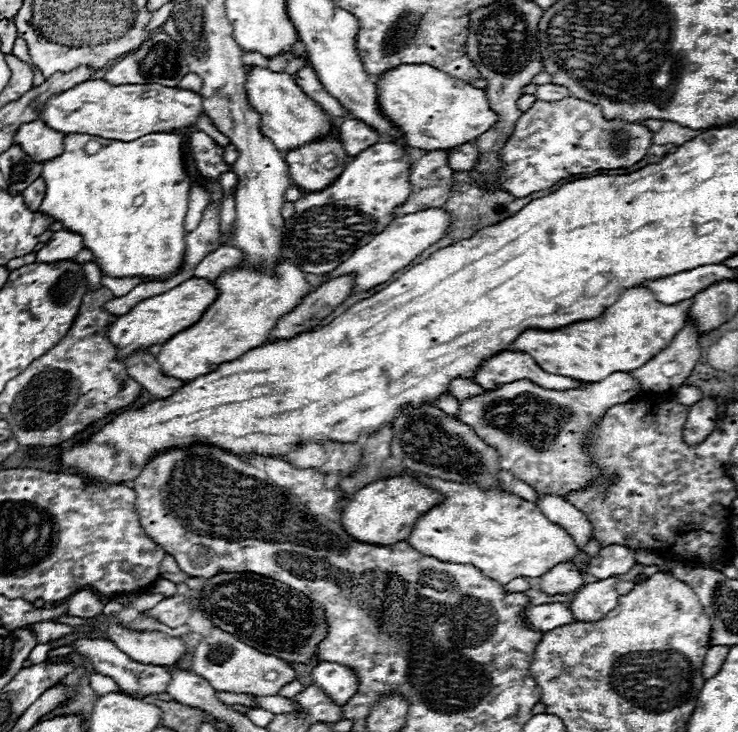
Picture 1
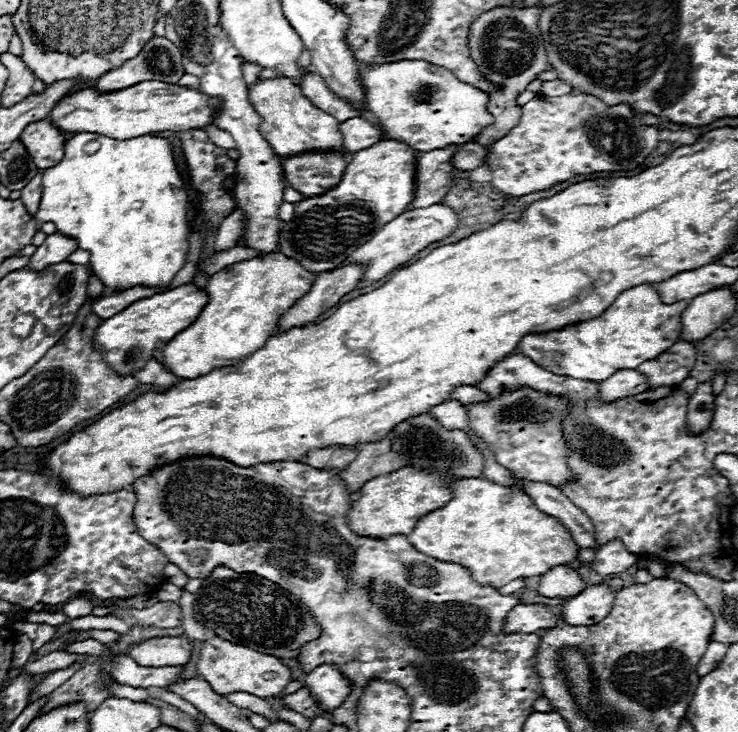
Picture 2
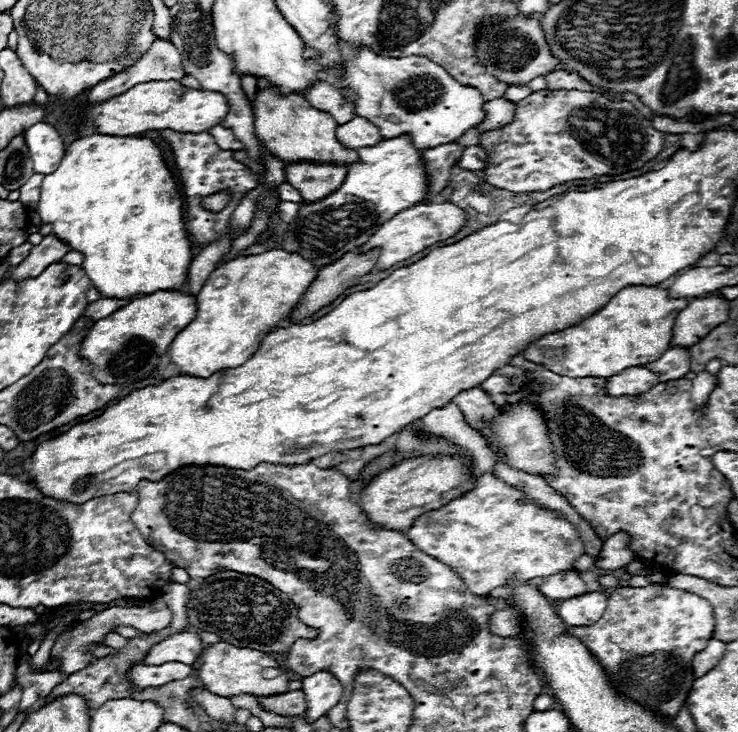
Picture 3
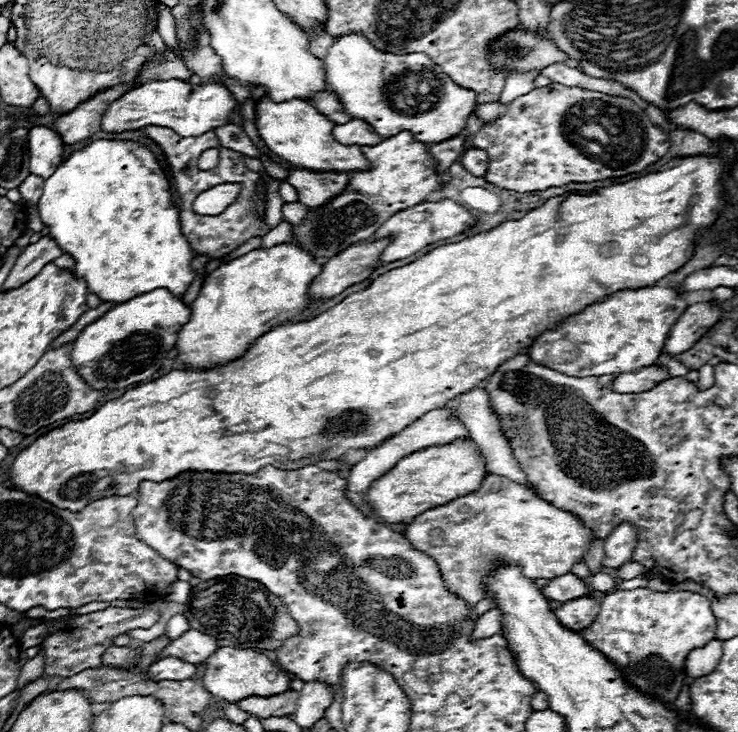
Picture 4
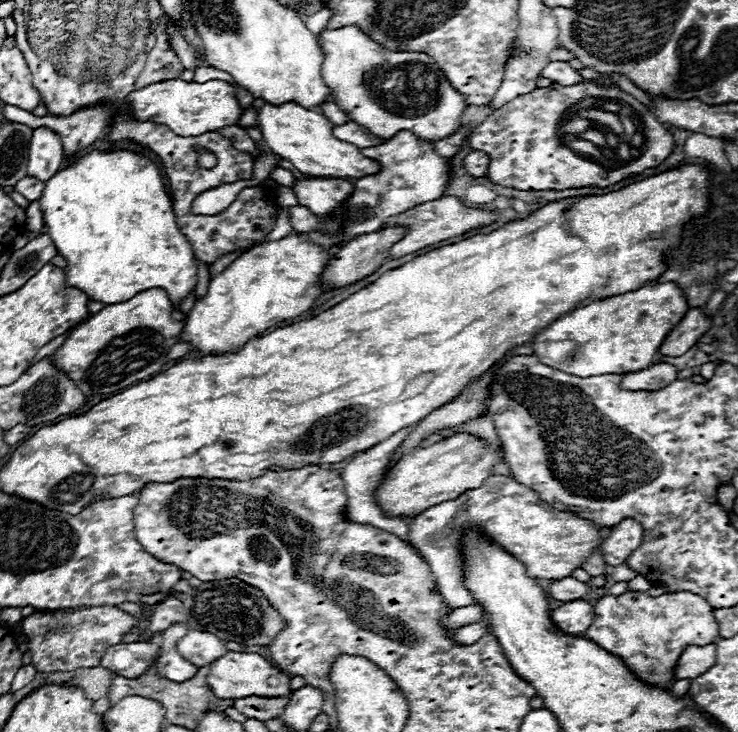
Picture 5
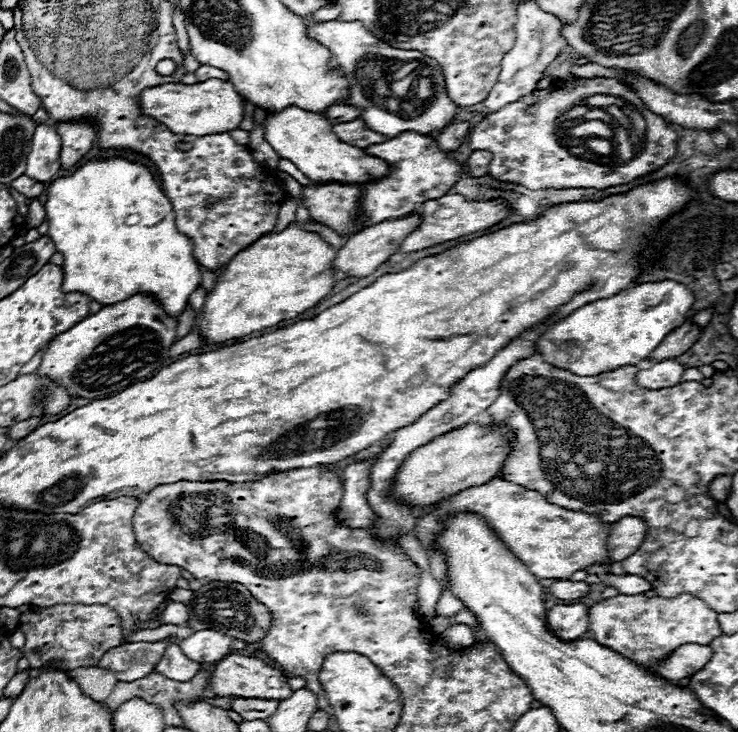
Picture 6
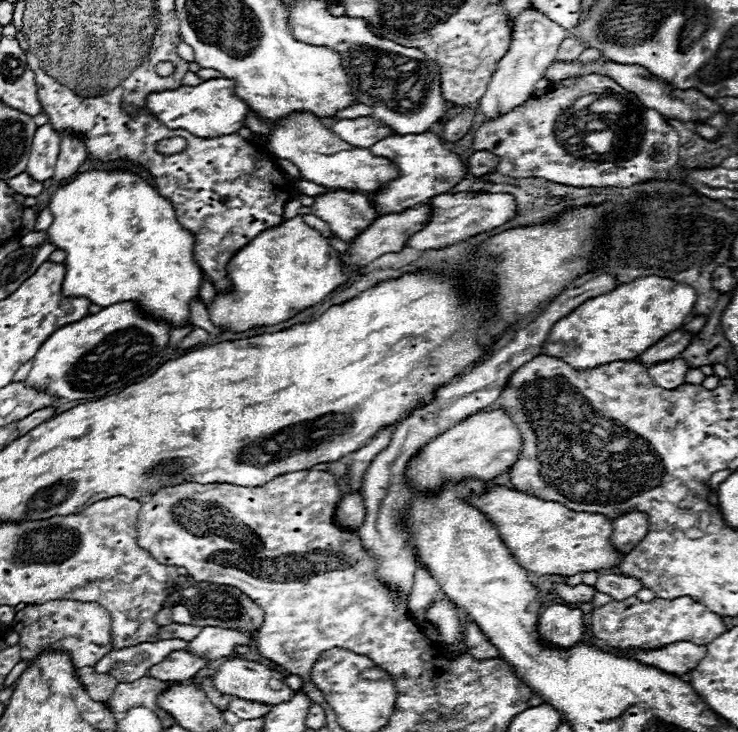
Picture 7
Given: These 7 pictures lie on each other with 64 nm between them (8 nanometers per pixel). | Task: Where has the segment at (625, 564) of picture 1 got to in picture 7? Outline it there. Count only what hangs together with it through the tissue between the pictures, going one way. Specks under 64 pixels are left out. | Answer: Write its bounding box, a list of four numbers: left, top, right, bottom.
[612,512,648,554]

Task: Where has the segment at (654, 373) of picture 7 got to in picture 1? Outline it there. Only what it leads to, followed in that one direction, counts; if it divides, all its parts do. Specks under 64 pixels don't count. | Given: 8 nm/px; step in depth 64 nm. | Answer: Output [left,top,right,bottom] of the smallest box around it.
[460,372,642,496]

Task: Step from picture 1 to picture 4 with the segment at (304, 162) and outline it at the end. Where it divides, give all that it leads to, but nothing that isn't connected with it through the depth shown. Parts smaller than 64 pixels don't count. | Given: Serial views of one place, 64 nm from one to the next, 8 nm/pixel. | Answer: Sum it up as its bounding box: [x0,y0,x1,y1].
[288,168,350,208]

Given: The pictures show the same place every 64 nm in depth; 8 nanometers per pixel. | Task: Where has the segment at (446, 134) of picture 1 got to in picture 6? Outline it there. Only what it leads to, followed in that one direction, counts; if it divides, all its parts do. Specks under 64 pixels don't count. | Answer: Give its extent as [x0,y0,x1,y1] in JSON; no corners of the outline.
[304,16,458,136]

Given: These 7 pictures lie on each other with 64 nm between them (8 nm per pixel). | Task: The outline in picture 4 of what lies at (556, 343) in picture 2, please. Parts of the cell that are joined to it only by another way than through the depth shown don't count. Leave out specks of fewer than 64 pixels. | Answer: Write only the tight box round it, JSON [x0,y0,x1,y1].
[528,286,686,378]

